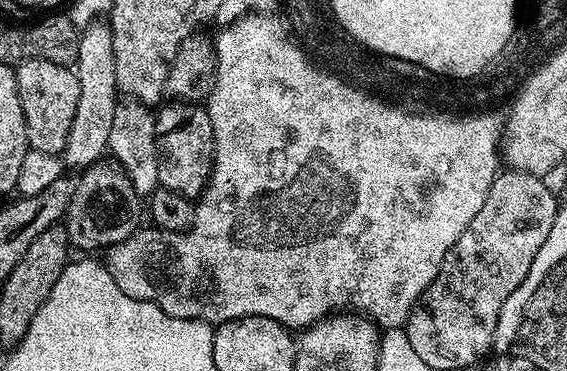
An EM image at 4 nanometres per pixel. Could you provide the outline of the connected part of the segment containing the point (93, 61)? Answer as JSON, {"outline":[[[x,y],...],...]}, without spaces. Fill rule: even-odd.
{"outline":[[[98,18],[92,24],[84,25],[77,41],[75,71],[79,78],[79,106],[75,106],[75,122],[71,122],[71,134],[67,134],[63,160],[68,167],[70,164],[76,170],[84,170],[106,155],[111,121],[119,101],[113,35],[104,19]]]}

